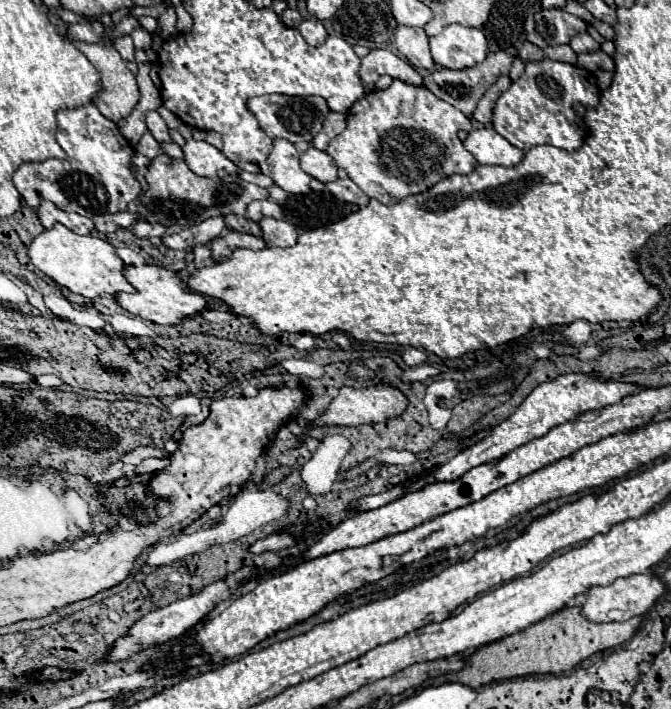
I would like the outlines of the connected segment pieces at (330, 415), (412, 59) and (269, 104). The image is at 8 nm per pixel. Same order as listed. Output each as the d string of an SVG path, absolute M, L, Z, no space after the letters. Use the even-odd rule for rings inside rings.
M374 386L374 388L340 388L338 396L332 400L330 408L318 418L316 424L334 424L334 426L360 426L370 422L384 422L388 418L400 416L408 406L408 398L392 386Z
M398 26L394 32L394 42L396 48L402 56L406 56L406 60L414 66L414 68L422 68L422 70L436 70L434 60L430 56L430 48L428 48L428 36L424 32L424 28L414 28L414 26Z
M266 94L266 96L256 96L248 100L248 110L256 116L260 122L260 128L270 136L270 138L284 138L292 144L296 142L310 142L322 128L322 120L330 112L328 104L320 96L308 96L308 98L292 98L284 94Z

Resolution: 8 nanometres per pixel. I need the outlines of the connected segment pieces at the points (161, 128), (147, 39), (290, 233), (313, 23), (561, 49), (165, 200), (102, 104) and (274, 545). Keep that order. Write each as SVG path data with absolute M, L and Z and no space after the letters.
M148 112L144 120L146 120L146 126L148 126L150 134L152 134L158 142L170 142L168 126L166 126L166 122L162 120L162 116L160 116L158 112Z
M142 26L134 28L130 36L132 36L132 40L134 40L134 46L136 46L136 48L148 50L148 48L152 46L152 36L150 36L150 34L148 34L148 30L144 30Z
M262 218L260 222L262 228L262 238L268 246L294 246L296 242L296 228L294 224L286 222L286 220L276 220L276 218Z
M316 18L302 20L302 24L298 26L298 30L300 30L300 34L304 36L304 40L306 40L310 46L320 46L320 44L324 44L324 40L328 38L322 22L316 20Z
M560 44L560 46L548 46L546 48L546 58L550 60L560 60L568 64L576 64L576 52L570 48L570 44Z
M166 154L156 156L146 172L148 190L142 192L136 198L138 204L138 216L152 224L164 224L174 226L182 224L188 226L188 222L198 224L198 220L206 220L218 214L238 214L242 216L248 202L268 198L268 192L256 184L244 182L238 176L224 176L224 178L202 178L196 176L184 160L168 158Z
M72 42L90 62L92 66L100 72L100 86L102 90L98 92L98 96L94 98L94 106L100 110L102 116L106 116L112 122L120 122L122 118L126 118L134 106L138 104L140 92L136 86L136 78L134 74L126 68L126 62L120 58L118 50L110 44L86 44L86 42Z
M282 532L282 534L270 534L264 540L258 540L250 550L252 552L264 552L264 550L278 552L278 550L286 550L286 548L290 548L294 544L296 544L296 538L292 538L290 534Z

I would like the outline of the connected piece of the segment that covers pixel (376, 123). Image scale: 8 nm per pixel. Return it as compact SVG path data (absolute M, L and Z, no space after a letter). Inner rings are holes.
M394 80L386 90L372 90L348 110L346 122L346 130L328 144L326 152L370 198L376 198L382 204L394 204L410 194L420 194L450 174L470 174L476 166L474 156L458 138L458 130L472 130L470 118L448 102L436 98L424 86Z

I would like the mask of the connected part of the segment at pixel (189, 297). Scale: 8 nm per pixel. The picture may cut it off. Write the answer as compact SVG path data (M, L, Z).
M126 266L124 268L126 280L134 286L134 294L120 292L116 294L116 302L128 310L134 316L140 316L142 320L150 320L156 324L178 324L186 316L194 316L196 312L204 310L206 300L200 294L194 294L186 288L182 288L182 282L176 278L172 270L160 268L160 266Z

